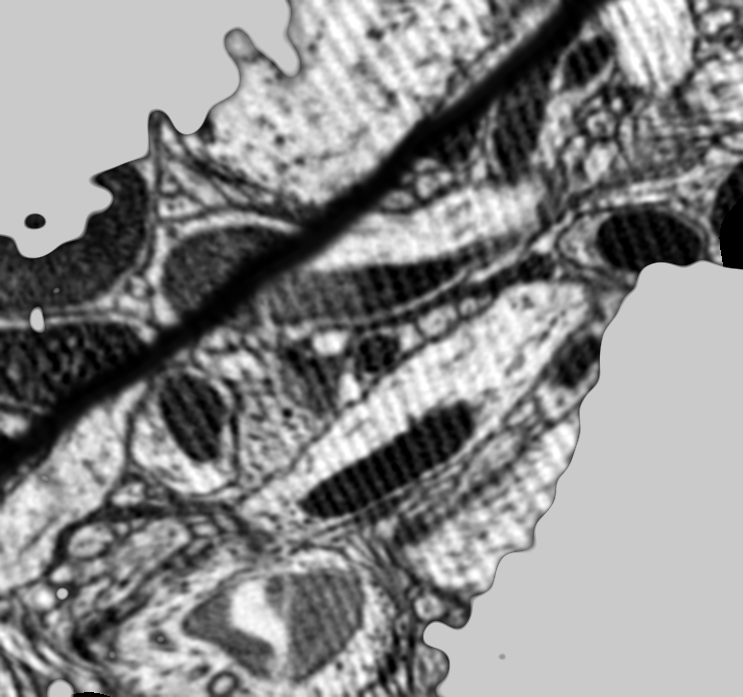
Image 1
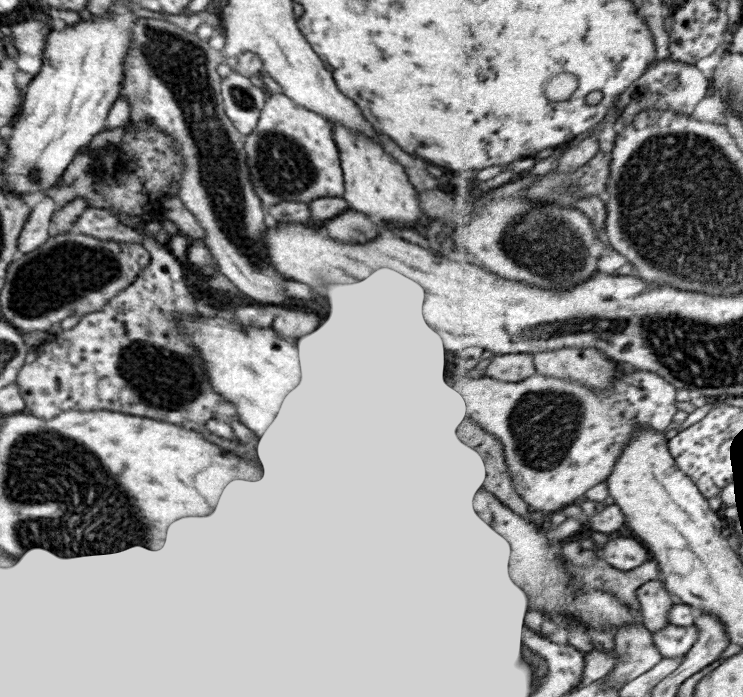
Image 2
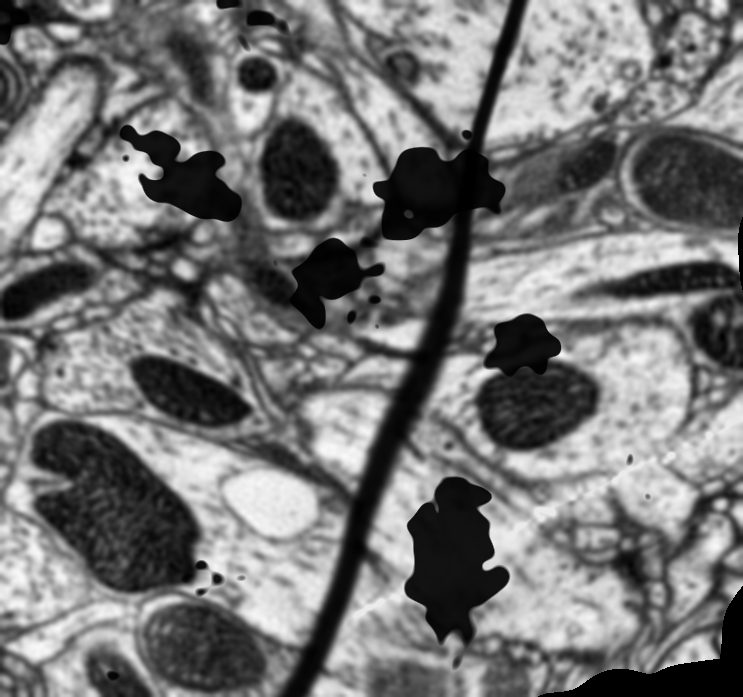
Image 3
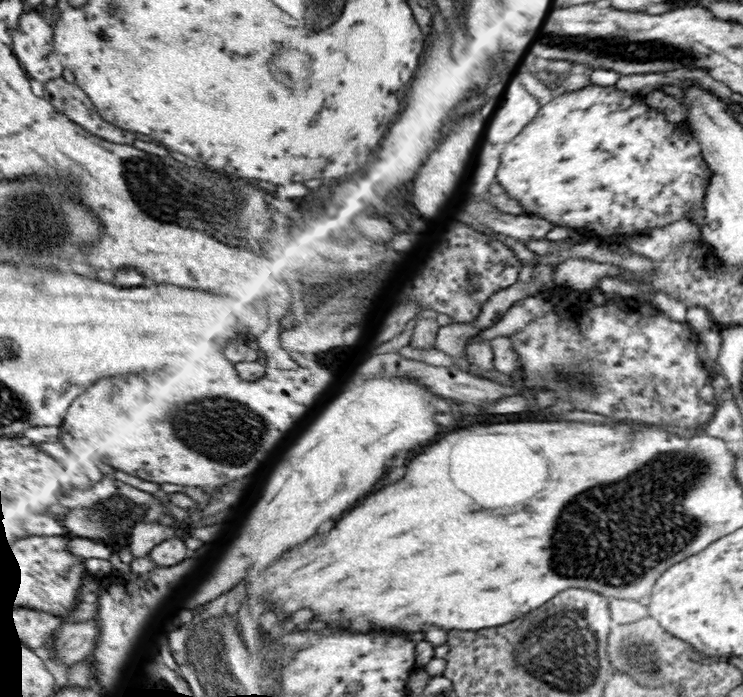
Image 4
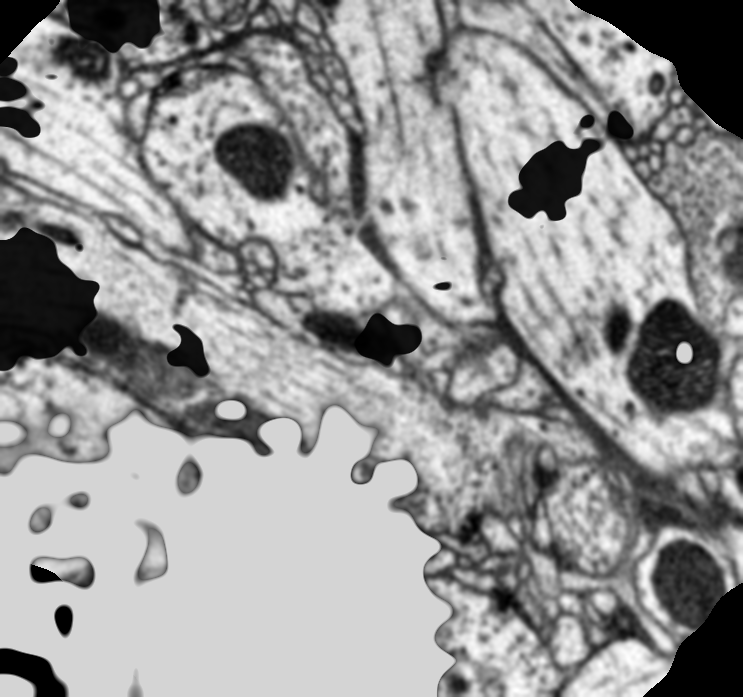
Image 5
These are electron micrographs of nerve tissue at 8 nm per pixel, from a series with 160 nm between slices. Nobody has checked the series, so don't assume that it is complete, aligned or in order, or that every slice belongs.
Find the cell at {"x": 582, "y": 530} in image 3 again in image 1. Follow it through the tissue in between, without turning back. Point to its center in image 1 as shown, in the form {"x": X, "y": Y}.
{"x": 90, "y": 539}

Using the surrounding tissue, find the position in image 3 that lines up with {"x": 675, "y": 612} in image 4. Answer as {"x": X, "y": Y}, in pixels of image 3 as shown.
{"x": 63, "y": 598}

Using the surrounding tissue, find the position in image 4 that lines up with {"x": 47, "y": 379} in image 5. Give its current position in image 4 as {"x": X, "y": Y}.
{"x": 147, "y": 115}

